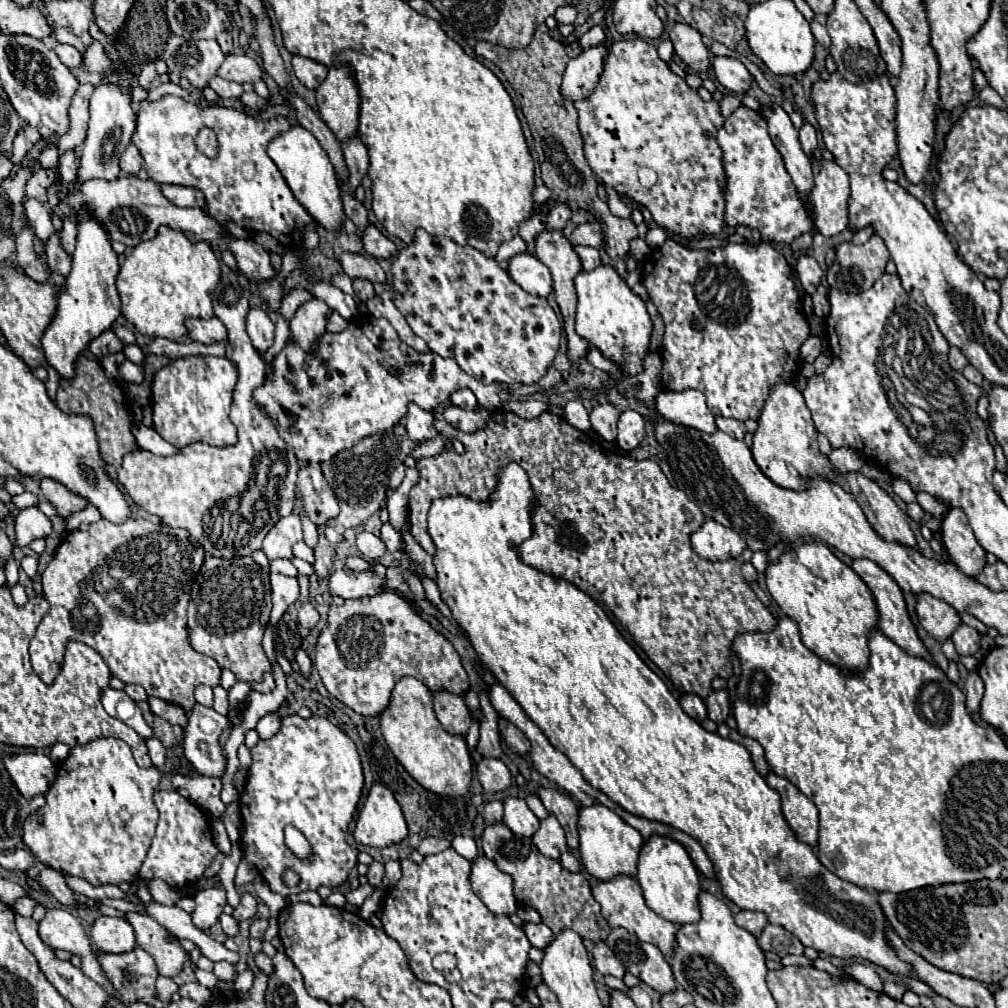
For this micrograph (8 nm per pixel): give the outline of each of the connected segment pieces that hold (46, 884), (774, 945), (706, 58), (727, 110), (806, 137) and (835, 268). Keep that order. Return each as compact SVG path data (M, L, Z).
M46 867L46 869L42 869L42 871L38 873L36 881L38 881L50 895L54 895L62 905L72 907L72 903L74 903L74 893L72 893L72 889L66 885L64 877L62 877L58 871Z
M770 923L764 927L762 935L758 937L758 945L764 951L772 951L780 957L784 957L784 955L802 955L804 953L804 945L800 943L800 939L796 935L792 935L784 927L770 925Z
M676 23L670 31L676 55L696 73L708 71L712 65L712 53L702 43L702 35L688 23Z
M724 95L724 99L720 101L720 109L722 109L722 115L724 117L730 117L736 109L740 107L740 99L736 95Z
M804 121L802 129L798 131L798 135L800 135L800 143L802 143L802 147L804 147L804 151L806 151L808 155L812 155L812 151L816 151L816 147L818 147L816 131L814 131L814 129L810 129L810 127L812 127L812 125Z
M872 235L864 245L852 245L852 243L844 241L836 247L836 261L828 267L826 281L830 287L836 287L844 293L862 293L862 291L870 289L876 283L876 279L882 277L888 261L890 261L890 253L884 245L882 237L878 237L878 235Z

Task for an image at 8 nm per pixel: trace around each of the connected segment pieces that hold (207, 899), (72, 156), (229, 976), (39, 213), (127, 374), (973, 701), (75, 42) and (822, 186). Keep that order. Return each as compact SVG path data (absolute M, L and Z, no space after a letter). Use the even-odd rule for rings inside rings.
M222 887L202 889L194 895L196 907L192 911L192 921L198 929L208 931L220 917L222 907L226 905L226 891Z
M66 151L60 157L60 179L62 179L62 189L66 193L70 191L70 183L76 179L76 171L78 171L78 157L74 151Z
M226 961L216 962L214 963L213 973L218 980L233 981L235 977L234 965Z
M28 201L30 203L30 217L28 221L32 223L36 237L42 241L48 241L48 237L54 233L54 225L50 221L50 215L46 211L46 207L40 201Z
M124 361L120 365L120 373L122 373L122 379L126 383L134 383L134 385L140 385L142 379L144 379L144 369L140 365L134 365L132 361Z
M970 671L968 681L966 681L966 709L968 709L968 713L974 713L980 709L982 695L984 695L984 683L976 671Z
M56 27L56 29L54 29L54 37L56 37L56 41L58 41L58 43L68 43L68 45L76 47L82 55L86 53L86 47L82 45L82 41L80 41L74 33L70 33L70 31L62 29L62 27Z
M814 159L814 191L810 207L814 211L814 229L824 237L840 235L848 229L850 177L834 161Z

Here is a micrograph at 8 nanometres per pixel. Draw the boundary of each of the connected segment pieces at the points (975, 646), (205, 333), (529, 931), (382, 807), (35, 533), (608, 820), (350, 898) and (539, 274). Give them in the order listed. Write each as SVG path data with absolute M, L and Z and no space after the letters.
M962 623L952 635L952 643L958 655L974 655L980 649L980 635L976 629Z
M218 317L212 319L188 319L186 327L190 337L198 343L220 343L228 339L228 331Z
M526 923L526 927L524 927L524 933L528 935L528 941L534 945L534 947L538 947L538 949L542 949L542 947L546 947L552 939L554 939L554 933L544 925L544 923L540 923L540 925L534 925L534 923Z
M374 783L356 821L356 843L388 847L392 843L400 843L406 835L406 821L392 791L382 783Z
M28 507L16 517L16 545L30 545L36 537L46 537L52 533L52 523L36 507Z
M604 805L582 807L578 831L580 831L580 857L582 857L582 863L584 863L584 869L594 879L610 881L618 875L636 877L638 853L644 845L644 839L634 827L626 825L614 811L610 811Z
M366 883L366 885L362 885L355 890L350 890L345 897L348 903L360 908L364 900L372 893L374 893L374 887L370 883Z
M530 253L512 257L508 273L530 295L548 297L552 293L552 277L550 277L548 267Z

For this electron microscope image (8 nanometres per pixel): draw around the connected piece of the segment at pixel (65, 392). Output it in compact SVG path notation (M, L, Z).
M80 355L76 359L76 375L72 379L60 379L58 393L56 393L56 405L64 413L84 413L84 415L92 417L92 421L96 425L100 453L102 453L106 465L112 465L118 469L122 465L122 457L126 453L138 449L136 437L132 435L132 419L130 419L130 413L128 413L128 407L124 401L124 391L122 391L122 387L114 385L106 377L106 373L96 357Z

